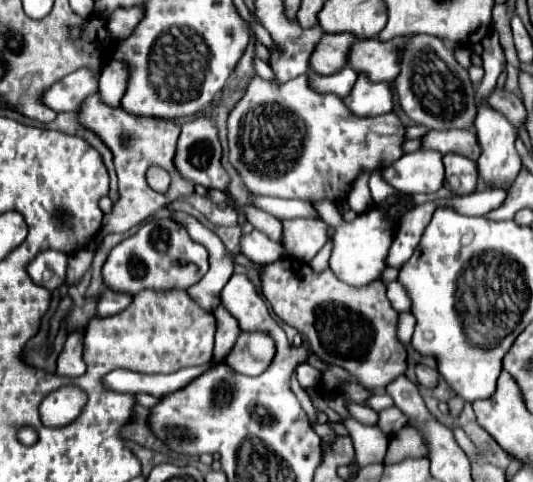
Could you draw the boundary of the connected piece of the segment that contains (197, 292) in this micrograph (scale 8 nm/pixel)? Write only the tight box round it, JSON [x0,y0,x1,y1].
[171,211,260,311]

